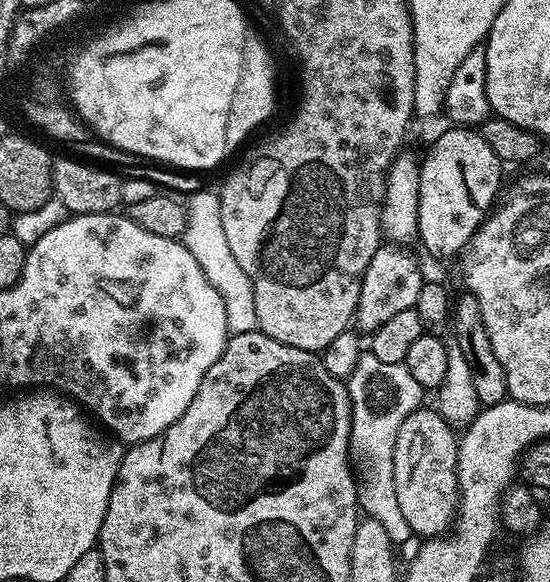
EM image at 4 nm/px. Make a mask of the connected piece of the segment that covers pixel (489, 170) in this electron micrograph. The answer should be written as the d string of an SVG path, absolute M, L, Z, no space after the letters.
M448 126L420 160L418 244L432 256L459 257L497 203L500 171L500 159L486 146L479 131L468 126Z

